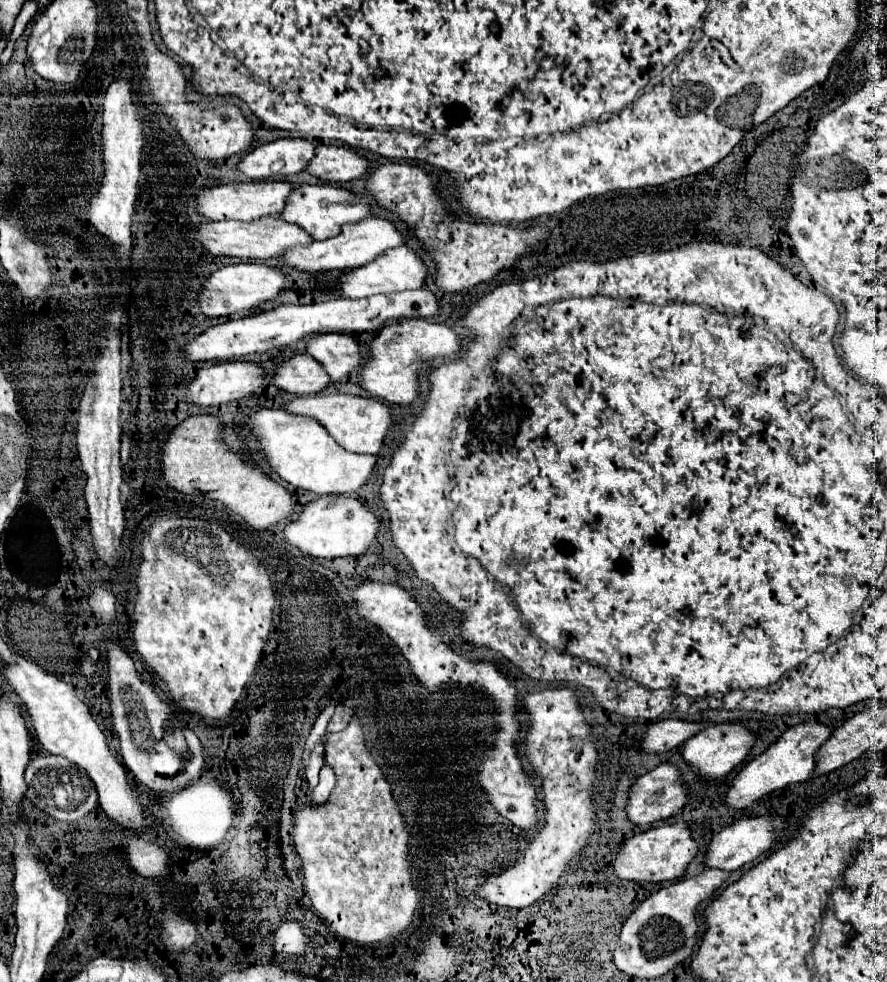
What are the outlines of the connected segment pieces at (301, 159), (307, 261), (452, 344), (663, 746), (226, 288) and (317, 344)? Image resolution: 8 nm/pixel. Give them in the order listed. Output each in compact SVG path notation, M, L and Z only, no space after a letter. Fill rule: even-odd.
M277 139L245 153L237 163L237 169L253 181L271 179L275 175L295 175L307 167L313 149L315 145L307 139Z
M367 217L357 223L347 223L347 227L343 227L341 235L337 235L337 237L329 237L325 241L313 241L309 247L293 247L293 251L287 251L283 255L283 263L287 267L293 267L293 269L305 271L305 273L355 269L355 267L361 267L361 265L373 261L383 251L399 247L399 245L403 245L403 235L395 229L393 223L389 223L387 219Z
M407 319L393 325L385 325L377 337L371 341L371 361L359 373L359 385L373 397L409 405L417 397L417 371L437 357L447 357L459 351L459 335L441 323L431 323L427 319Z
M665 719L653 723L639 741L639 749L645 753L671 751L675 747L681 747L689 737L693 737L703 727L703 723L687 723L679 719Z
M261 263L225 265L225 267L217 269L215 273L211 273L203 281L201 291L197 295L197 301L203 309L203 315L223 317L223 315L231 315L231 313L237 313L237 311L247 311L251 307L257 307L257 305L265 303L265 301L271 301L285 287L287 287L287 277L275 267L267 267L267 265L261 265Z
M317 333L305 345L305 355L317 359L331 377L331 381L345 379L361 365L361 353L353 337L343 333Z

